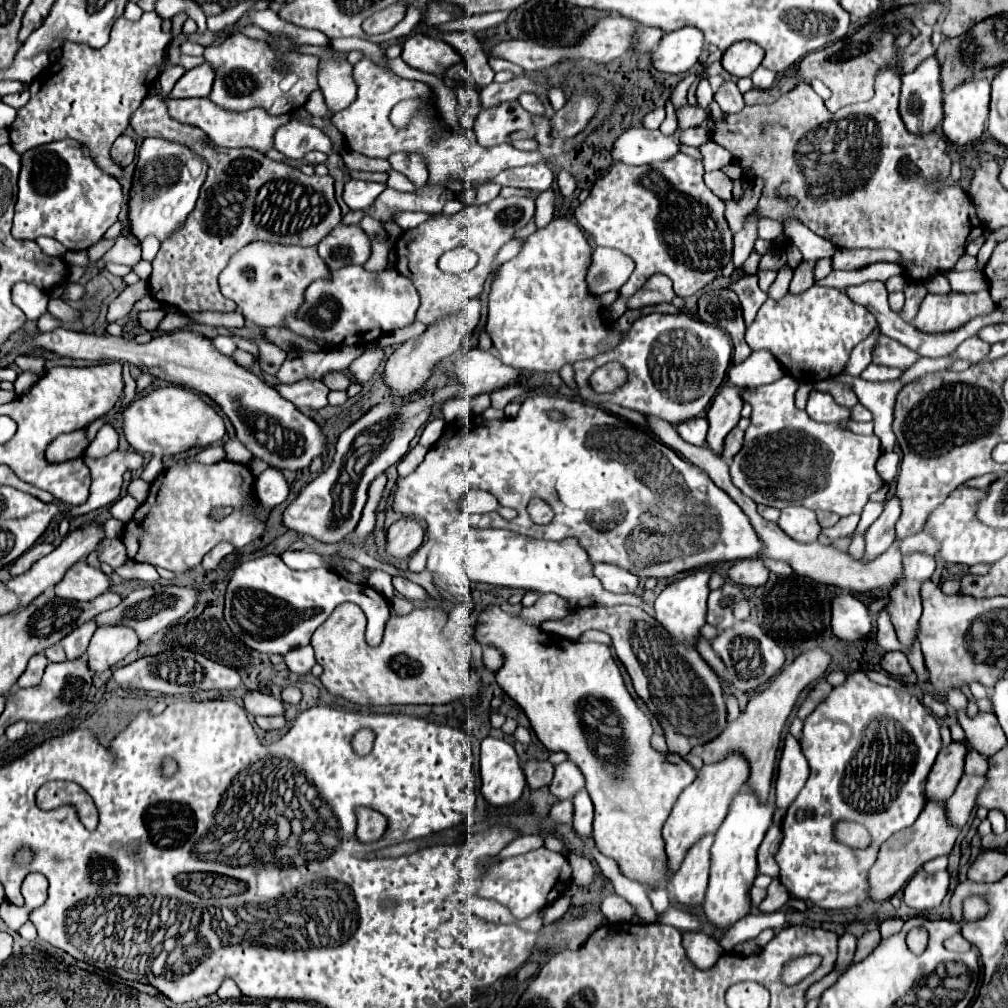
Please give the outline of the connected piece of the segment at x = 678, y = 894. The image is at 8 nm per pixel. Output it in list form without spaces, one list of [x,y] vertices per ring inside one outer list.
[[[713,834],[703,836],[685,856],[681,868],[667,882],[667,892],[673,902],[695,908],[703,902],[707,880],[709,880],[709,848],[713,844]]]

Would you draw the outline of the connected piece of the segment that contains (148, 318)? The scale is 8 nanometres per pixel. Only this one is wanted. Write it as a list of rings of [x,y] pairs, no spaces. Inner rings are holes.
[[[159,308],[159,310],[139,312],[139,314],[137,314],[137,320],[139,320],[139,324],[141,324],[145,330],[155,332],[155,330],[157,330],[157,324],[163,320],[163,316],[165,316],[165,312]]]

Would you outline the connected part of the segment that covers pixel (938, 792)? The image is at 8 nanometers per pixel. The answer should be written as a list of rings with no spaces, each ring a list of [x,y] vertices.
[[[965,742],[949,744],[939,752],[931,774],[927,776],[927,800],[945,802],[957,788],[963,776],[963,760],[965,760]]]

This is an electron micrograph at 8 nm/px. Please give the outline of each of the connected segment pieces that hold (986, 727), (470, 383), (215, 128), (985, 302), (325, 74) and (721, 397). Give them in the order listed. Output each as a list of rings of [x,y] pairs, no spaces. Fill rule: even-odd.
[[[959,712],[959,724],[965,730],[971,748],[983,756],[993,756],[997,750],[1001,750],[1007,744],[1007,738],[995,714],[979,712],[975,718],[967,718],[965,712]]]
[[[473,348],[455,362],[455,376],[465,386],[467,398],[471,398],[513,384],[521,372],[505,366],[495,354]]]
[[[187,98],[187,100],[165,100],[171,118],[183,124],[193,124],[201,128],[209,140],[215,146],[223,148],[253,148],[259,152],[267,152],[273,148],[273,136],[279,126],[285,126],[289,122],[287,116],[269,116],[263,108],[253,108],[245,112],[233,112],[233,110],[223,110],[221,106],[215,106],[209,98]]]
[[[987,290],[979,294],[927,294],[925,300],[919,306],[919,314],[913,318],[913,326],[917,326],[923,332],[945,332],[945,330],[957,330],[963,326],[963,322],[969,322],[971,318],[977,318],[979,314],[991,314],[995,310],[995,304]]]
[[[321,58],[317,80],[325,96],[325,104],[329,106],[329,110],[333,110],[331,114],[337,114],[339,110],[351,106],[351,102],[357,96],[353,66],[347,60]]]
[[[723,386],[721,392],[713,398],[709,410],[707,410],[707,422],[709,422],[709,432],[707,432],[707,448],[715,450],[715,454],[723,452],[723,440],[725,436],[737,426],[741,420],[741,390],[735,386]]]

